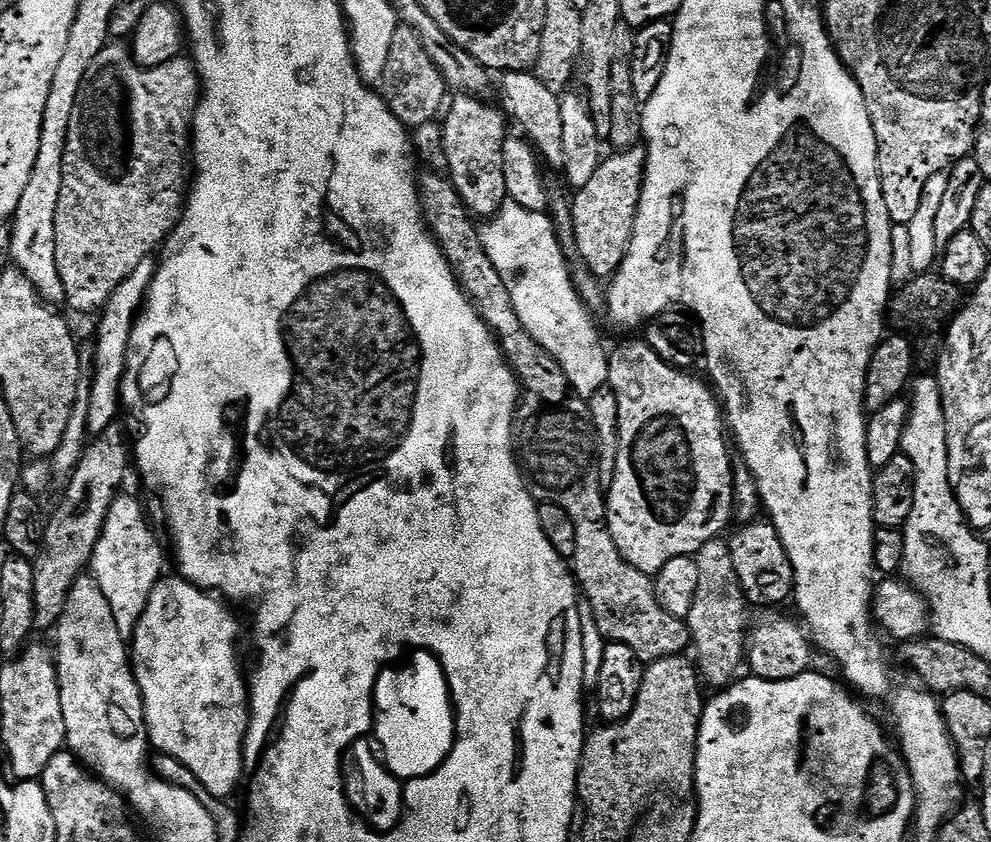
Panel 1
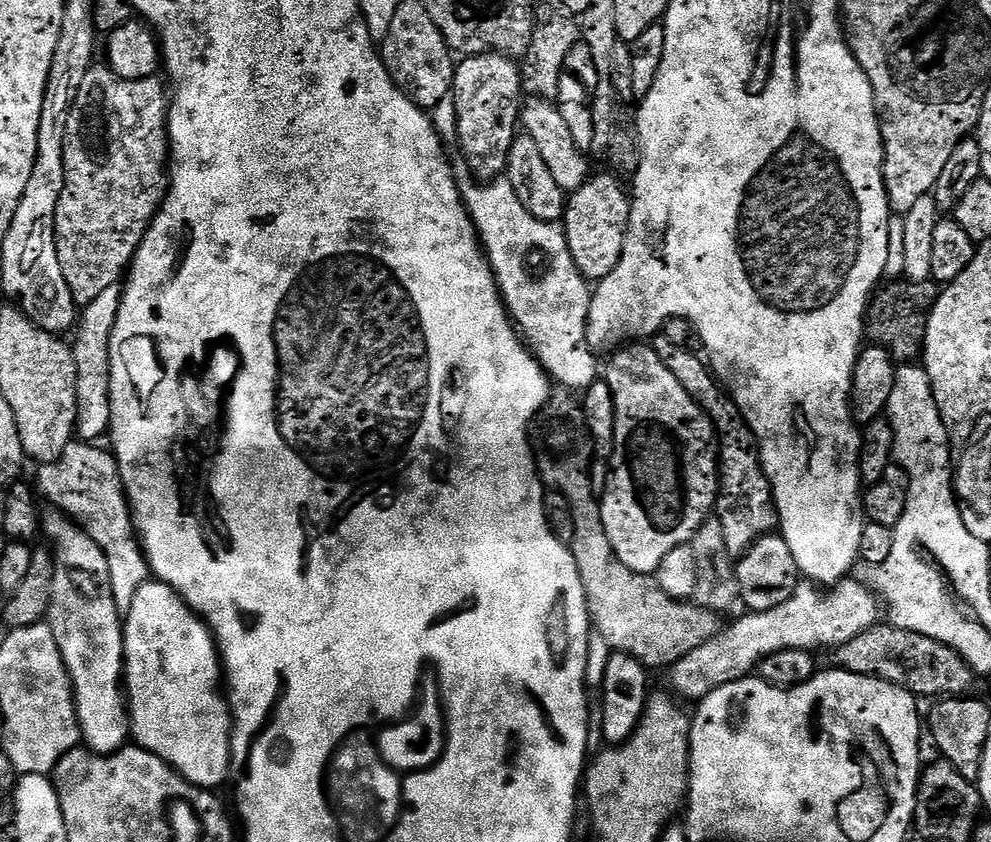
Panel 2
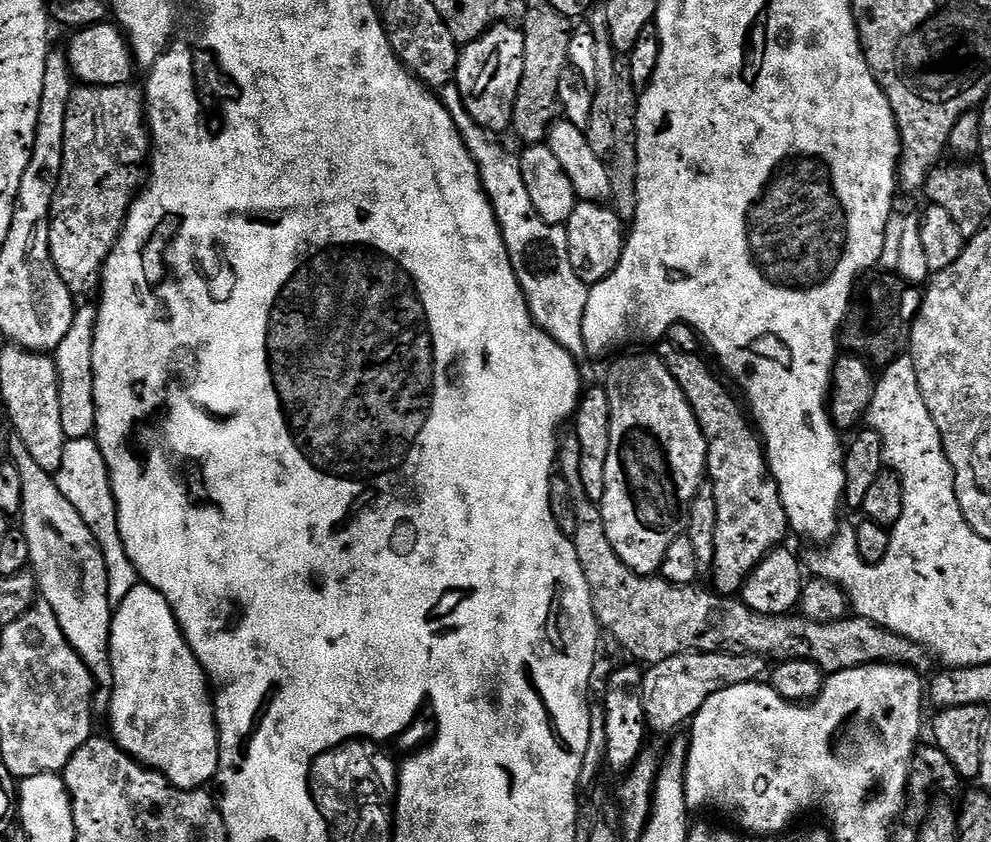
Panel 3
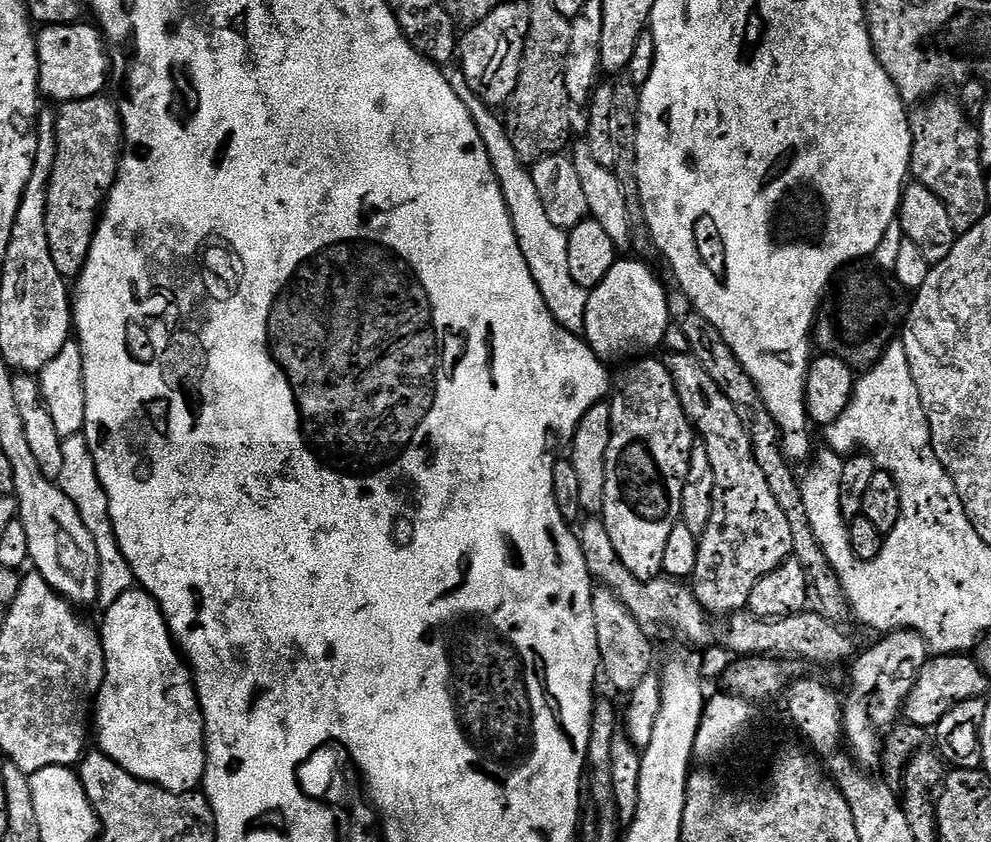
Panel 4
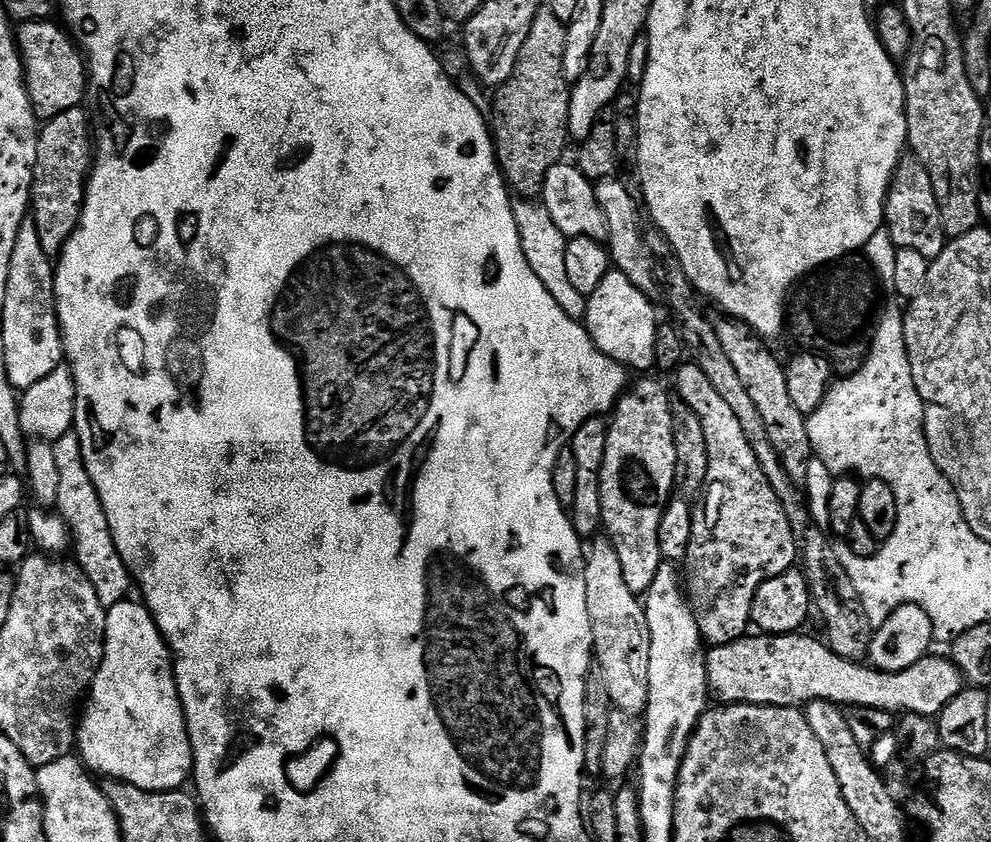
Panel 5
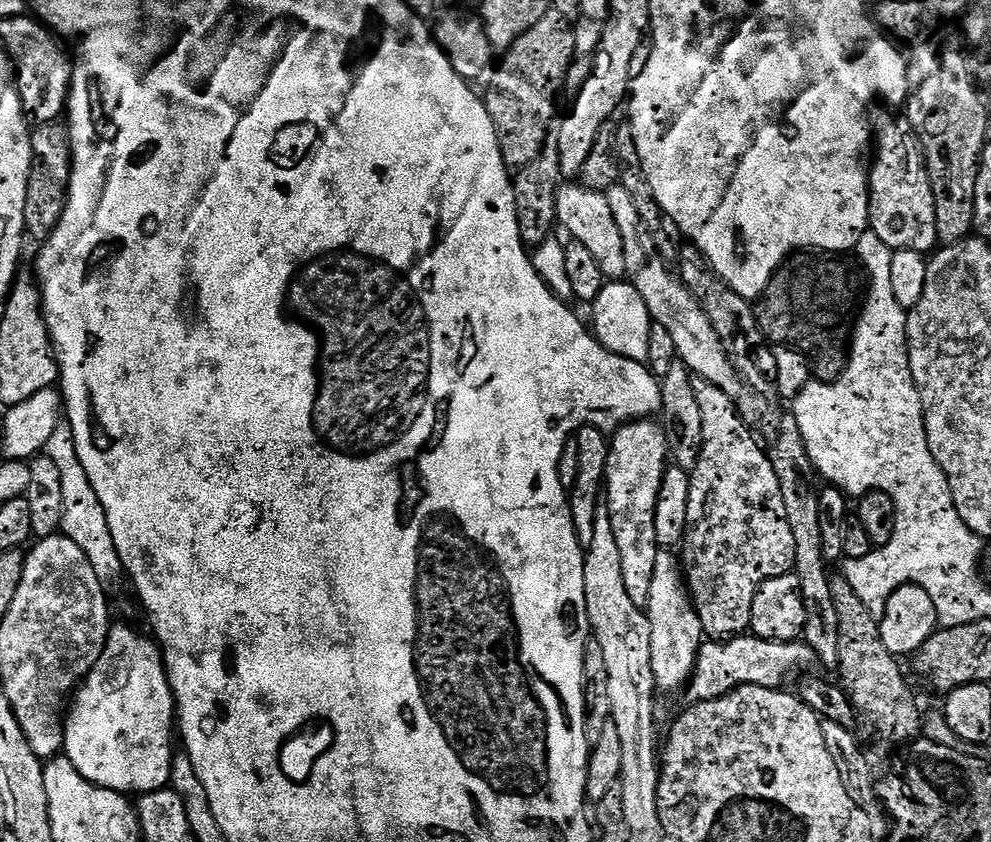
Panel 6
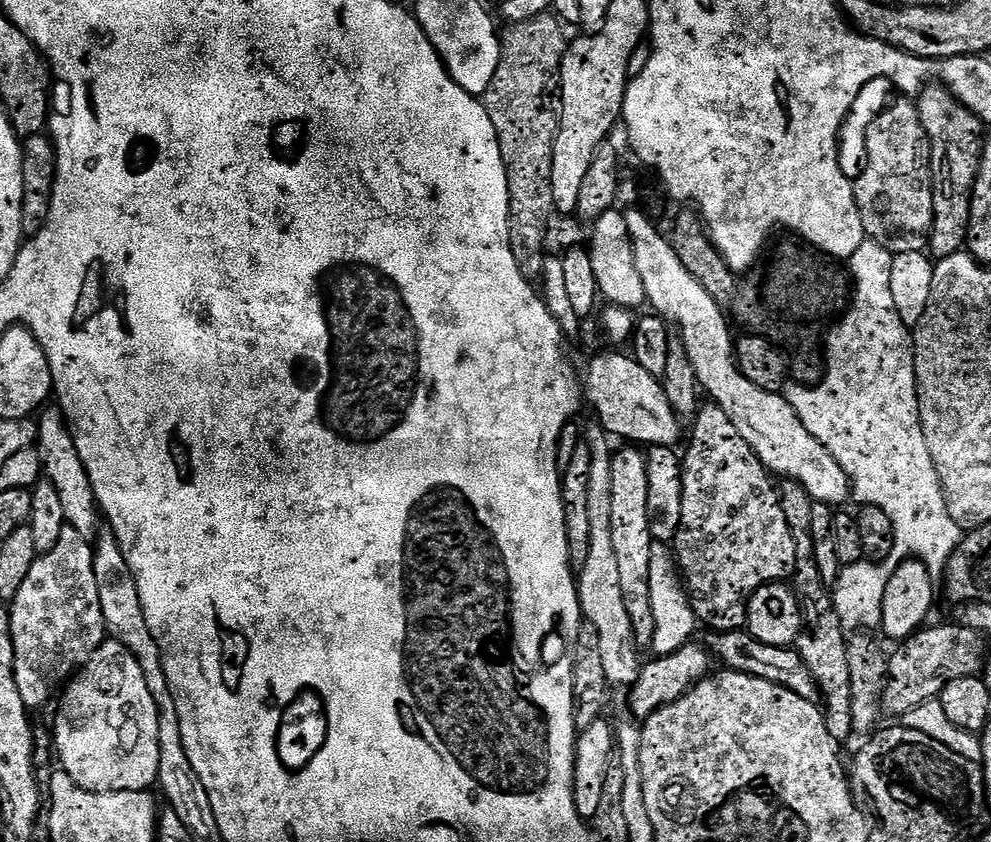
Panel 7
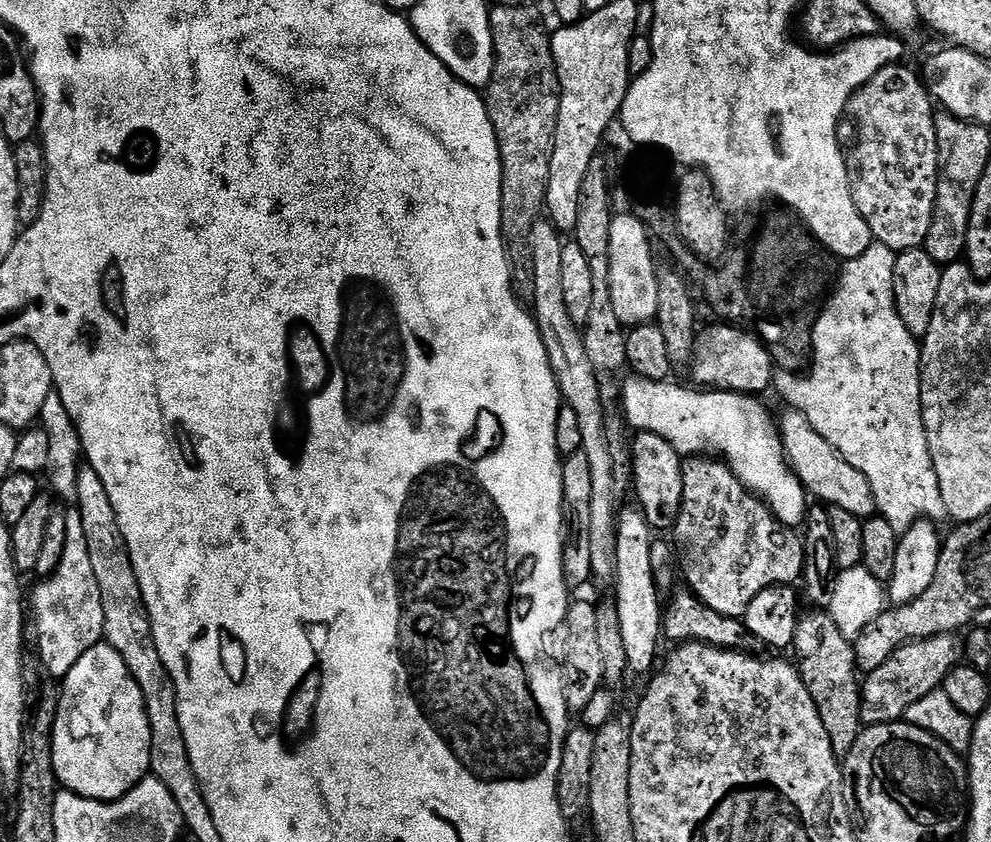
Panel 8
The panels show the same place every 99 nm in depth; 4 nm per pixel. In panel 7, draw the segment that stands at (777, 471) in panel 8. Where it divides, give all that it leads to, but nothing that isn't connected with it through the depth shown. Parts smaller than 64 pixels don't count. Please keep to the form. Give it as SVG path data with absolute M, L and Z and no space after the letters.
M608 352L594 357L588 368L588 396L600 415L599 423L613 437L621 436L624 442L636 446L679 445L682 420L670 406L663 383L642 370L631 355Z

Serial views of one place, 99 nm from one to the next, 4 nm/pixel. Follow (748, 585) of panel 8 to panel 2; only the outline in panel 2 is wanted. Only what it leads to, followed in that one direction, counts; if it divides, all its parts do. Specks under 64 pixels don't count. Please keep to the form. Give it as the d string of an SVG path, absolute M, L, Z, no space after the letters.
M662 334L657 335L650 346L658 354L658 358L662 358L662 366L666 366L666 370L670 370L670 374L674 374L678 382L682 382L682 390L686 390L686 394L690 394L690 398L694 398L696 405L710 418L720 465L720 494L716 497L714 518L722 522L726 550L733 558L739 558L746 550L750 550L750 546L758 538L775 533L778 528L776 500L760 463L756 439L752 436L746 418L742 418L742 410L738 410L703 355L690 348L674 346L674 342L670 342L670 338Z

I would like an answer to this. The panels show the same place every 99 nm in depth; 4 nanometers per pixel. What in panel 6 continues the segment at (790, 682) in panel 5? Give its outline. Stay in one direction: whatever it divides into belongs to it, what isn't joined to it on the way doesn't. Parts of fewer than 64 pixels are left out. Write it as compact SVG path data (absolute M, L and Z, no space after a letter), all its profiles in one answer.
M751 634L735 638L708 638L700 645L696 665L686 684L688 704L717 700L742 686L766 686L783 689L784 679L792 676L804 663L810 660L810 649L803 642L783 644L759 640Z

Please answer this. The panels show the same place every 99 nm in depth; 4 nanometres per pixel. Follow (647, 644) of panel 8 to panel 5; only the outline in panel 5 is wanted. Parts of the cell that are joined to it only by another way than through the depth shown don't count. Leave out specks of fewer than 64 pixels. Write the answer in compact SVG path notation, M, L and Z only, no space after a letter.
M640 378L616 401L606 438L606 458L600 471L602 528L622 562L626 586L646 594L662 563L658 526L676 486L673 397L656 380Z

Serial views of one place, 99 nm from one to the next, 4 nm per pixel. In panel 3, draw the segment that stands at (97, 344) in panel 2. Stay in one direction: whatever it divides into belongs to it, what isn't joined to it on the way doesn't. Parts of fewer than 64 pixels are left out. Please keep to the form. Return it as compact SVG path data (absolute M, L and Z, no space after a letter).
M84 302L70 322L70 331L56 347L54 359L60 382L60 405L62 406L62 434L65 441L86 440L96 430L96 403L94 402L94 330L96 329L97 305Z

